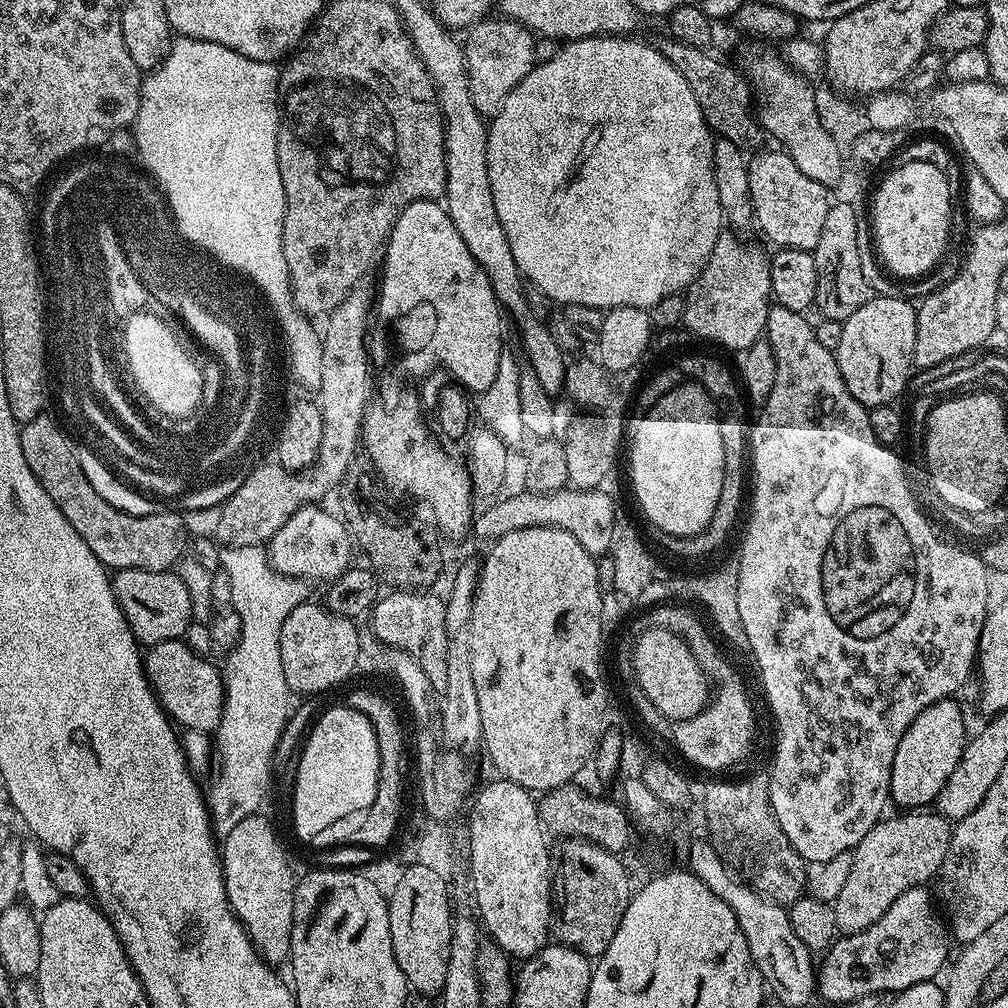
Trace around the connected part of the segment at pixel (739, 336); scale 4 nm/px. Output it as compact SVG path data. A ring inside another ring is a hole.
M732 230L721 231L718 242L700 275L688 285L684 301L683 327L693 337L701 336L712 344L721 344L735 354L743 353L754 341L765 335L772 287L770 286L770 256L756 244L739 240Z

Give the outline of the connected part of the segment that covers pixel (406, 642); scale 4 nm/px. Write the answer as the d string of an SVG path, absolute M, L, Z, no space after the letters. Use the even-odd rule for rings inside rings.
M392 590L372 606L371 635L398 651L405 651L418 660L426 672L433 689L442 690L446 686L446 610L445 601L439 596L428 596L424 590Z

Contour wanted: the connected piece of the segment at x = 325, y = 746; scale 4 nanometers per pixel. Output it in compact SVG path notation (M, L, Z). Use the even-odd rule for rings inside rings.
M341 706L322 713L318 720L319 716L303 741L296 778L290 788L292 824L296 827L297 838L308 842L315 841L318 830L340 824L355 812L367 811L374 802L380 765L378 738L374 738L374 726L366 714Z

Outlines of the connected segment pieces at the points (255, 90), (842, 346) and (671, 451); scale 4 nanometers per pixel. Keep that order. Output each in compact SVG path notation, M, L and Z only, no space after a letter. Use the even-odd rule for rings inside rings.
M177 35L168 47L166 58L143 77L140 85L140 105L134 125L136 151L139 160L152 164L152 172L164 180L164 188L168 188L168 196L172 196L172 204L176 204L176 216L180 216L180 224L184 224L184 232L192 236L192 240L200 240L200 244L208 244L212 252L220 252L228 264L236 264L236 268L251 273L255 280L268 289L273 297L282 294L286 287L286 273L284 270L284 255L282 254L282 174L278 174L278 158L276 157L276 143L282 123L282 108L278 103L280 91L280 68L270 60L255 60L246 58L218 42L202 42L189 36Z
M873 295L866 306L858 306L850 318L842 321L842 338L835 354L838 370L857 402L871 410L879 404L892 404L904 392L904 387L910 383L908 361L914 358L914 338L916 337L917 305L903 300L900 296Z
M683 382L666 393L657 404L639 417L632 432L632 453L628 468L632 471L632 492L652 528L680 536L696 536L703 531L719 506L723 480L723 446L720 416L714 401L701 384Z

